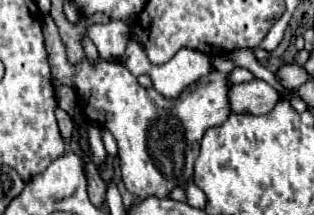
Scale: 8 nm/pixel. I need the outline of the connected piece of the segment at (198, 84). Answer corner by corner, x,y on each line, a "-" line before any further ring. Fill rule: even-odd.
45,17
43,35
45,35
45,49
49,55
53,85
69,85
75,91
87,119
93,121
95,125
107,127
113,133
117,145
119,145
119,165
121,165
121,175
123,175
125,187
133,195
137,195
139,199
147,199
147,197
167,197
173,187
187,185
193,177
193,165
195,165
195,159
199,155
199,143
201,143
205,131
209,127
225,123
225,119
231,113
231,107
229,107
229,87
231,87
229,73
221,73
221,71
213,69
209,75
205,75
199,81
195,81
193,85
185,87
179,97
167,99
167,97
159,95
153,87
151,89
141,87
123,63
103,61
101,57
97,59
97,63
91,63
89,59
83,59
77,65
71,63
67,59
65,43
61,41
59,29
51,17

